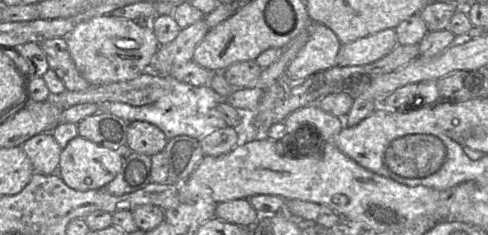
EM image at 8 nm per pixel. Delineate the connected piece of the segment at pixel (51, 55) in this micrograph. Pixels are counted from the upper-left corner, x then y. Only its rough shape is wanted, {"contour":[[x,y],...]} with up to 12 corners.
{"contour":[[65,38],[40,45],[66,90],[91,86],[78,72]]}

